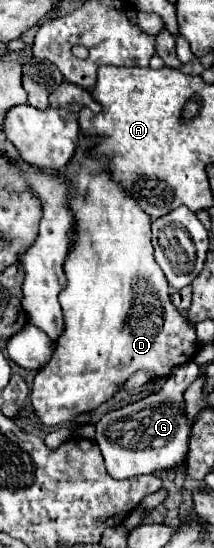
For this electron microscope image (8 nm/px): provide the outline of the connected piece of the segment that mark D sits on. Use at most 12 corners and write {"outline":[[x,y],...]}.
{"outline":[[77,154],[46,427],[197,352],[151,218]]}

